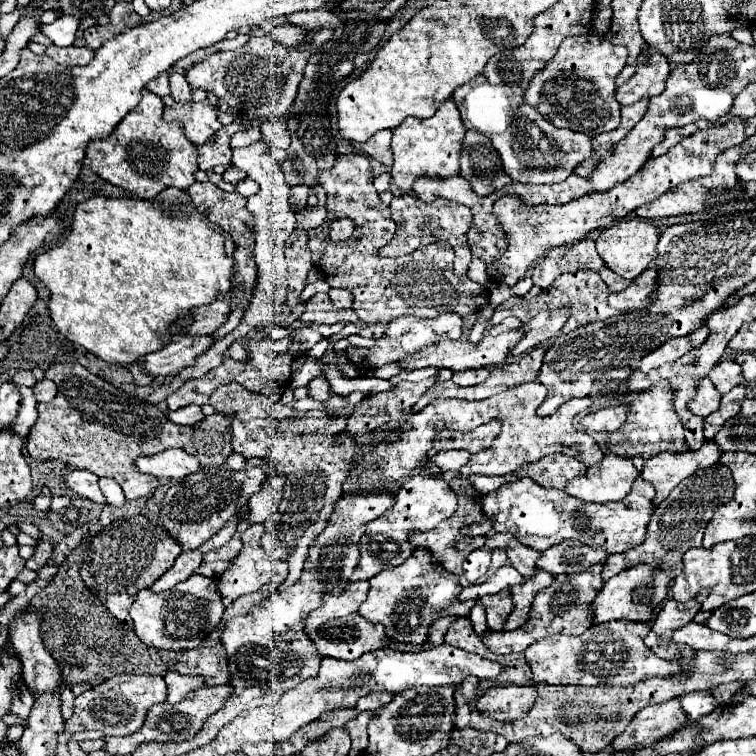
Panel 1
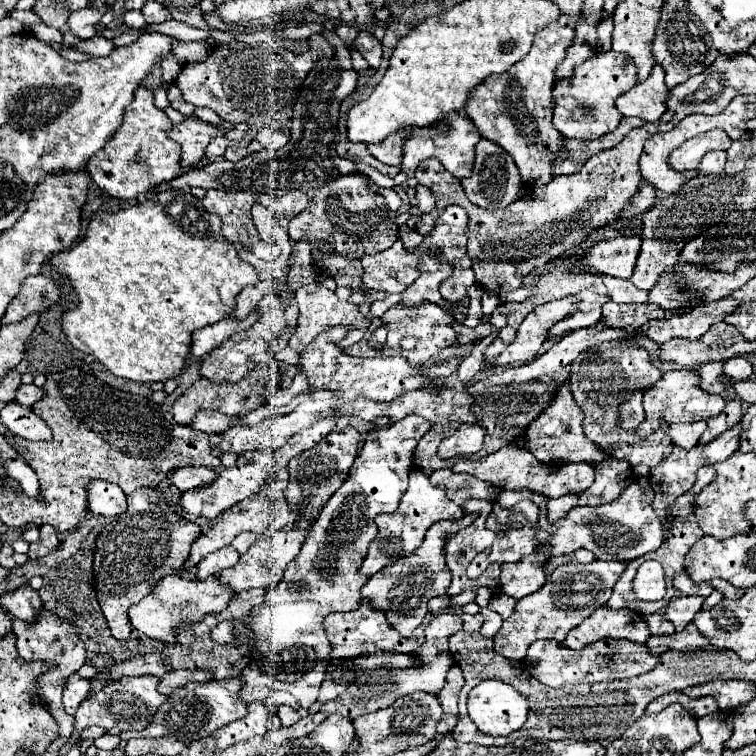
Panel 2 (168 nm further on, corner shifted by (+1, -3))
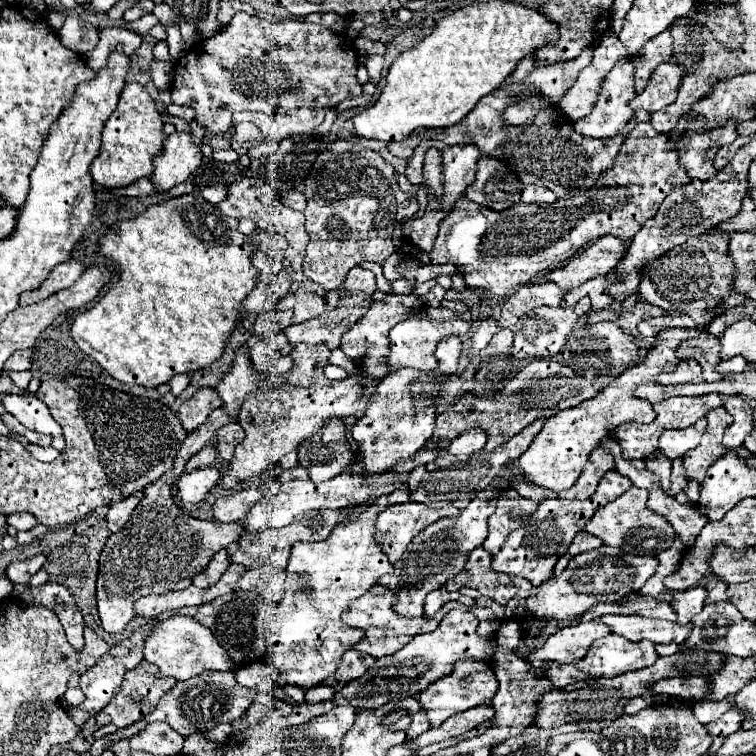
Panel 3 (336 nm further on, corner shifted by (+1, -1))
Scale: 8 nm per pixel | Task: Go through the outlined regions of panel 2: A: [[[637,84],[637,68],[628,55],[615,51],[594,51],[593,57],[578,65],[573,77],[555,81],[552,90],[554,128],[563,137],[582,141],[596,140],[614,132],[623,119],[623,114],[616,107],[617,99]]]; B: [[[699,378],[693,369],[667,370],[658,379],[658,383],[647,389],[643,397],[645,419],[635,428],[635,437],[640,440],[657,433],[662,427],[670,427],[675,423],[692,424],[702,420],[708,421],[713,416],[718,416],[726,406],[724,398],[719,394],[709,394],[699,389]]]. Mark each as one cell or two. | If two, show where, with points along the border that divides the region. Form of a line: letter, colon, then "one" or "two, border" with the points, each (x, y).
A: one
B: one

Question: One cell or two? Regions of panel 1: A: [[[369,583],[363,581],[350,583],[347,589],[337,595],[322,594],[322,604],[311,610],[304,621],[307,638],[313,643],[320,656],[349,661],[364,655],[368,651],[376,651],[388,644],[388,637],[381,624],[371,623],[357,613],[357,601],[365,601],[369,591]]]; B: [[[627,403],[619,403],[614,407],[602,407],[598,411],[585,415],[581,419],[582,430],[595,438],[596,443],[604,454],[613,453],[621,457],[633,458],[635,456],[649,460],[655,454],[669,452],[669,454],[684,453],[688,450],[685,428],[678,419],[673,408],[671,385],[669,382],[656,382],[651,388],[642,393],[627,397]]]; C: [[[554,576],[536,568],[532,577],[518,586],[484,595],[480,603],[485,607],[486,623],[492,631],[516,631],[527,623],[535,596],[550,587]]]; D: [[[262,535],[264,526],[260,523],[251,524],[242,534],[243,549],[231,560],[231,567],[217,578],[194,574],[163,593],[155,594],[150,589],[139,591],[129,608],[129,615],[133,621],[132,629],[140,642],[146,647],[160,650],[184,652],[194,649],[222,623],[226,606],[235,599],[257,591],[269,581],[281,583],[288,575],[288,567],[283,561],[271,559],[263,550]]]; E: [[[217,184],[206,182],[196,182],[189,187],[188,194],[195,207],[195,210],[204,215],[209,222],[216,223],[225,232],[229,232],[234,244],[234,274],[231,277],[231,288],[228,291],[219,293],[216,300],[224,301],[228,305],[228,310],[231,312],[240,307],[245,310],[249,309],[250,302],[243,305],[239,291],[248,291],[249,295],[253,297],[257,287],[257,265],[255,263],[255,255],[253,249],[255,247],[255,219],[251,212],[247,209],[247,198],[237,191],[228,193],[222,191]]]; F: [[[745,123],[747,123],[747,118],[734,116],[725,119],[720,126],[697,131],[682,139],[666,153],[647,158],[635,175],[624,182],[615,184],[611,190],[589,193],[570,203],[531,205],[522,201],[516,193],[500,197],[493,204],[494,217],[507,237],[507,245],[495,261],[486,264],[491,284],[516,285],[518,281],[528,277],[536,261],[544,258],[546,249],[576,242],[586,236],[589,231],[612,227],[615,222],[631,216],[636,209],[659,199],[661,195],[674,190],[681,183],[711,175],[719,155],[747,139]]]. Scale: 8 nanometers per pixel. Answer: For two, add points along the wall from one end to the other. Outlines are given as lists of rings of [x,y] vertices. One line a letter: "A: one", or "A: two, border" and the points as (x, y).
A: one
B: two, border (628, 401), (629, 408), (626, 418), (617, 430), (612, 432), (599, 431), (591, 435)
C: two, border (510, 588), (513, 607), (503, 623), (504, 629)
D: two, border (216, 578), (216, 588), (226, 605)
E: one
F: one

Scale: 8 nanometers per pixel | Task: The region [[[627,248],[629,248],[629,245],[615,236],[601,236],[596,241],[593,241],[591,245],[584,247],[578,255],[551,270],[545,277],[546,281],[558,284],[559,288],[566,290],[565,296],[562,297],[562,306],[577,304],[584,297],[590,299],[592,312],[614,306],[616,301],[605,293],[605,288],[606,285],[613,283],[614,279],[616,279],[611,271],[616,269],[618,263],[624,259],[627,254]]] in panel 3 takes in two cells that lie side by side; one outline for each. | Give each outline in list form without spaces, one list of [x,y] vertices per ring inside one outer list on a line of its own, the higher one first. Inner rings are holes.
[[[601,236],[578,255],[551,270],[545,277],[546,281],[570,291],[595,276],[611,273],[626,256],[627,248],[629,245],[615,236]]]
[[[612,273],[595,276],[591,280],[584,282],[581,286],[566,291],[565,296],[562,297],[561,305],[572,306],[573,304],[577,304],[582,298],[587,297],[591,301],[592,312],[614,306],[616,301],[613,300],[613,297],[605,293],[606,285],[613,283],[614,279],[616,277]]]

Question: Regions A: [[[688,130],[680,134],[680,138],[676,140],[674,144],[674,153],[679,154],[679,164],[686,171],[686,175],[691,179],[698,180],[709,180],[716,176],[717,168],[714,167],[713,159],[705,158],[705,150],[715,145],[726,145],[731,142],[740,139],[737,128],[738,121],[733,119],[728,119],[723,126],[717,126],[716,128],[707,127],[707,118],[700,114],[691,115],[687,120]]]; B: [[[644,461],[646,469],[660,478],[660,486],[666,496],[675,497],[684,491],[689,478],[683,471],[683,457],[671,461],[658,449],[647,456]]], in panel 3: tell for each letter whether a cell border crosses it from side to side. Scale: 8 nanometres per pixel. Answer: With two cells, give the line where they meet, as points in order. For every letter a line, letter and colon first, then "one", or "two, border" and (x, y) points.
A: one
B: two, border (671, 461), (669, 488), (665, 492)

